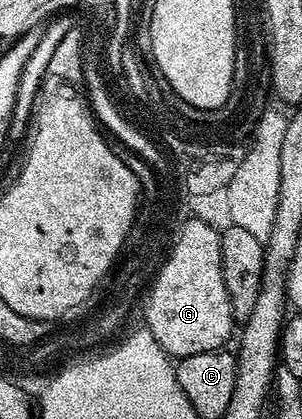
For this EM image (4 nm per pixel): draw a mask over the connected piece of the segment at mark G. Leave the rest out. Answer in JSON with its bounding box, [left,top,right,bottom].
[145,219,236,357]

